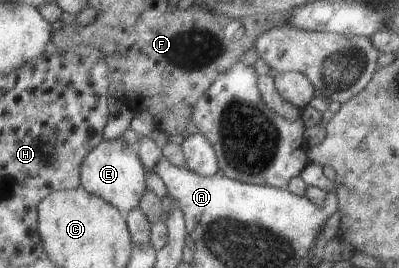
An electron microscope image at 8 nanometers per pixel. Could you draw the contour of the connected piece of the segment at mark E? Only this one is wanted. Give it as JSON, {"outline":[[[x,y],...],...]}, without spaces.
{"outline":[[[123,138],[102,140],[85,156],[80,168],[80,184],[89,194],[103,198],[105,202],[114,204],[119,212],[126,214],[133,208],[140,208],[141,198],[147,192],[147,172],[139,156],[135,156]]]}

